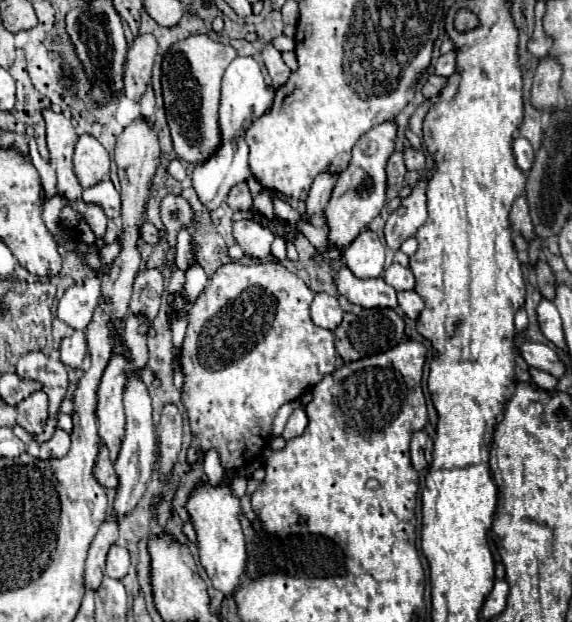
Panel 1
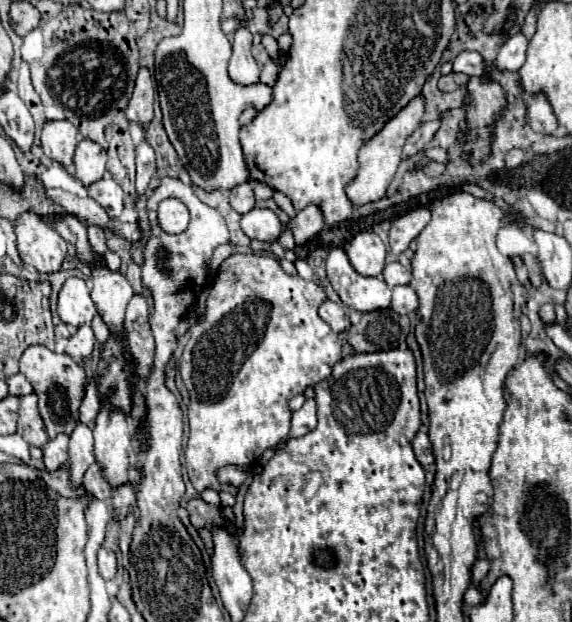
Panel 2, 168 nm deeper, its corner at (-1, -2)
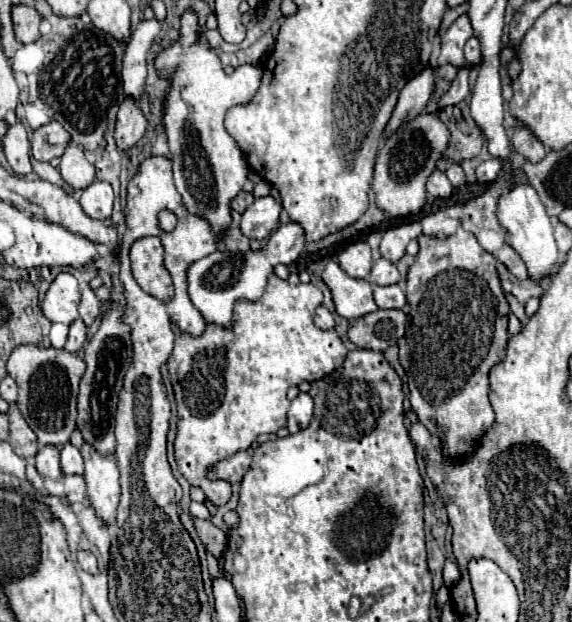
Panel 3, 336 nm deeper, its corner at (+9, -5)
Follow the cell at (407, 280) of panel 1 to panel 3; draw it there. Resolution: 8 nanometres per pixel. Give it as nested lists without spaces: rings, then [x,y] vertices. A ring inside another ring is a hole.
[[[378,259],[370,271],[370,279],[372,285],[394,285],[400,281],[400,273],[396,269],[394,263],[386,261],[386,259]]]

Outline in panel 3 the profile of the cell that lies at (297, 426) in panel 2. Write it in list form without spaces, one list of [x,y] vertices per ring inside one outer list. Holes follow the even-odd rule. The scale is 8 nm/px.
[[[300,393],[294,401],[292,407],[288,411],[288,431],[290,433],[298,433],[300,429],[306,429],[310,419],[312,419],[312,397],[308,393]]]

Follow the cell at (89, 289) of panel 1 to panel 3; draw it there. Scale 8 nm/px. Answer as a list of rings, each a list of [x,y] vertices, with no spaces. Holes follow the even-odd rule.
[[[60,273],[46,291],[46,297],[42,301],[42,313],[52,323],[70,325],[78,319],[78,305],[80,289],[76,277],[72,273]]]

